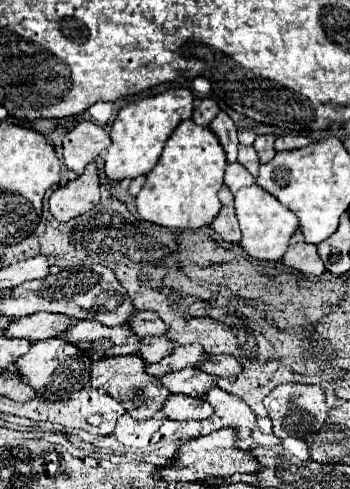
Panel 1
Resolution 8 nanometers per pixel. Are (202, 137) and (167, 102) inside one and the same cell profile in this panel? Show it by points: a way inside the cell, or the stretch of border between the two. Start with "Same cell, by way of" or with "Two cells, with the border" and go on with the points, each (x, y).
Two cells, with the border (146, 176), (159, 161), (169, 136), (181, 125), (181, 122), (192, 119)

